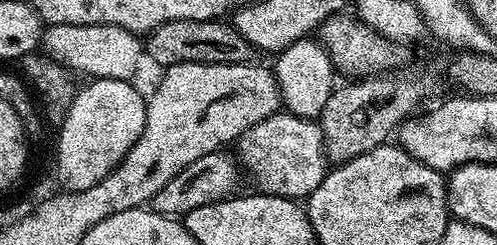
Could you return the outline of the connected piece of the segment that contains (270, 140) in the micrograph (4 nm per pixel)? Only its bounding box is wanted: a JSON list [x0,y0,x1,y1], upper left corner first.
[237,111,329,199]

